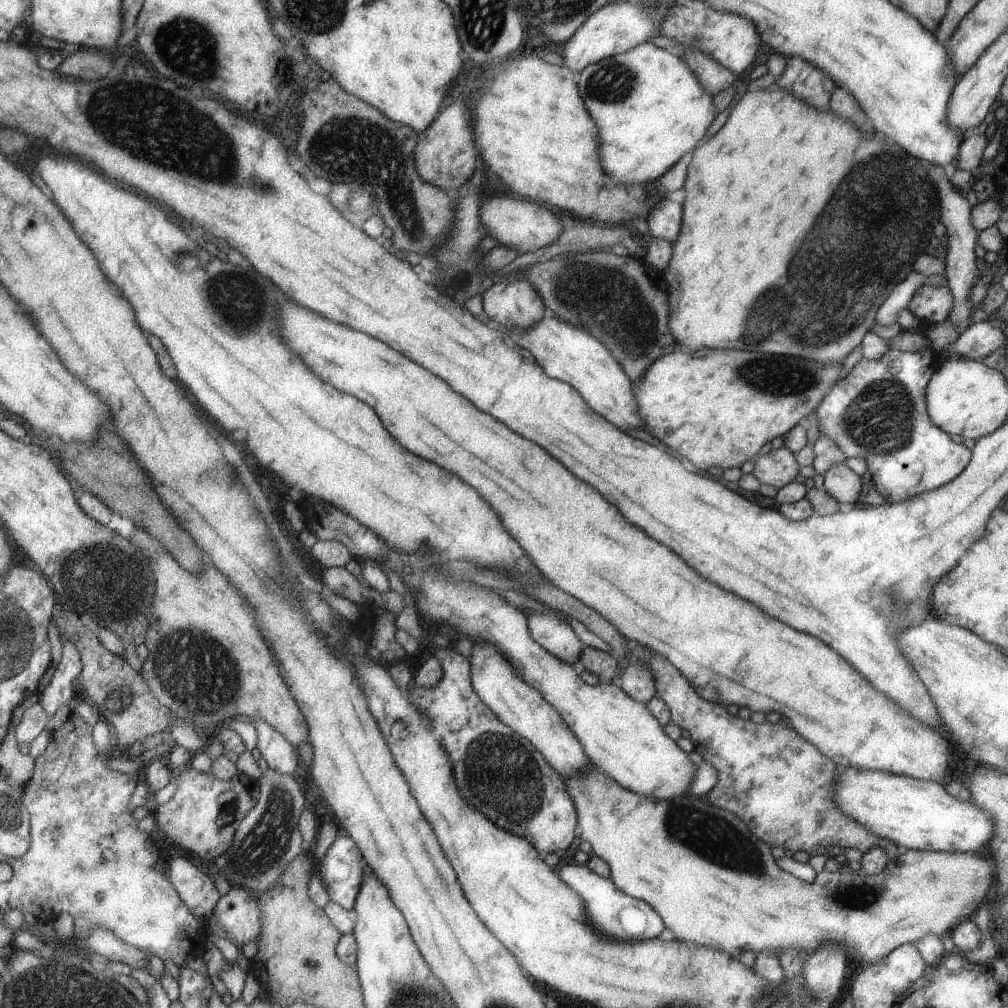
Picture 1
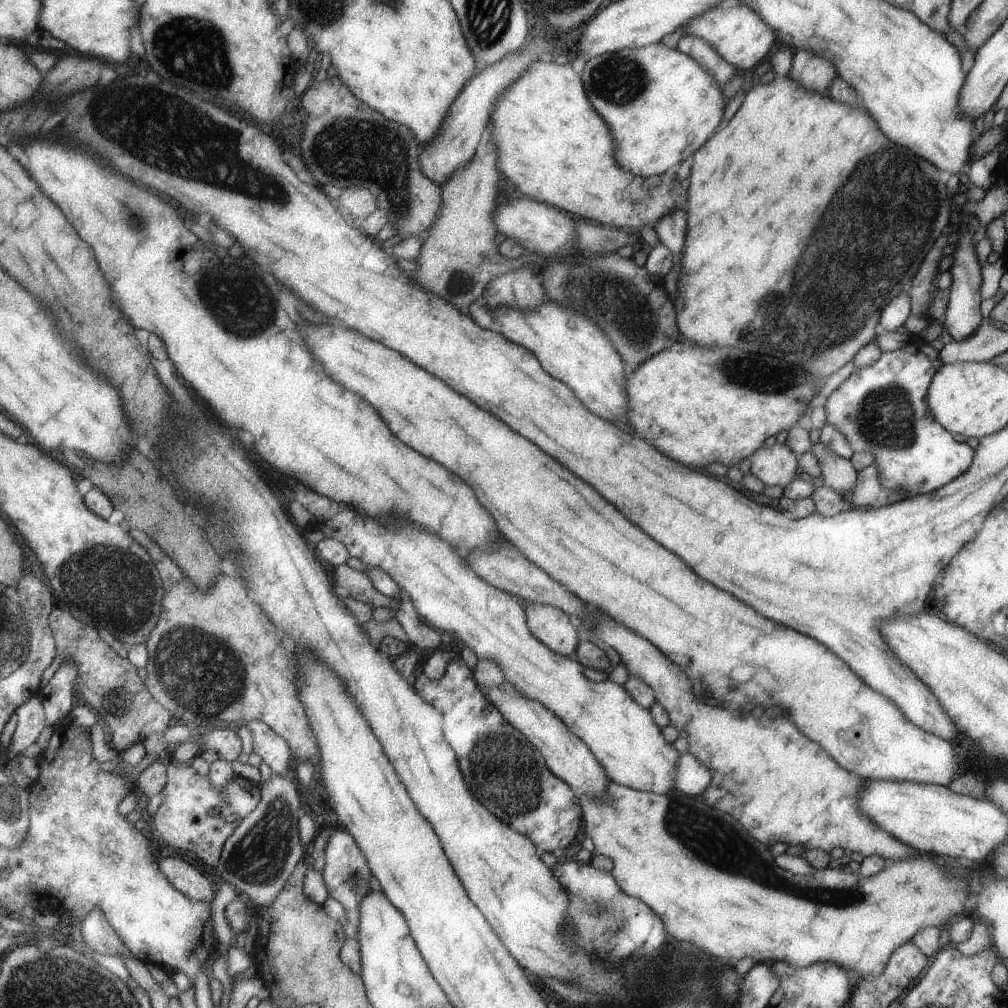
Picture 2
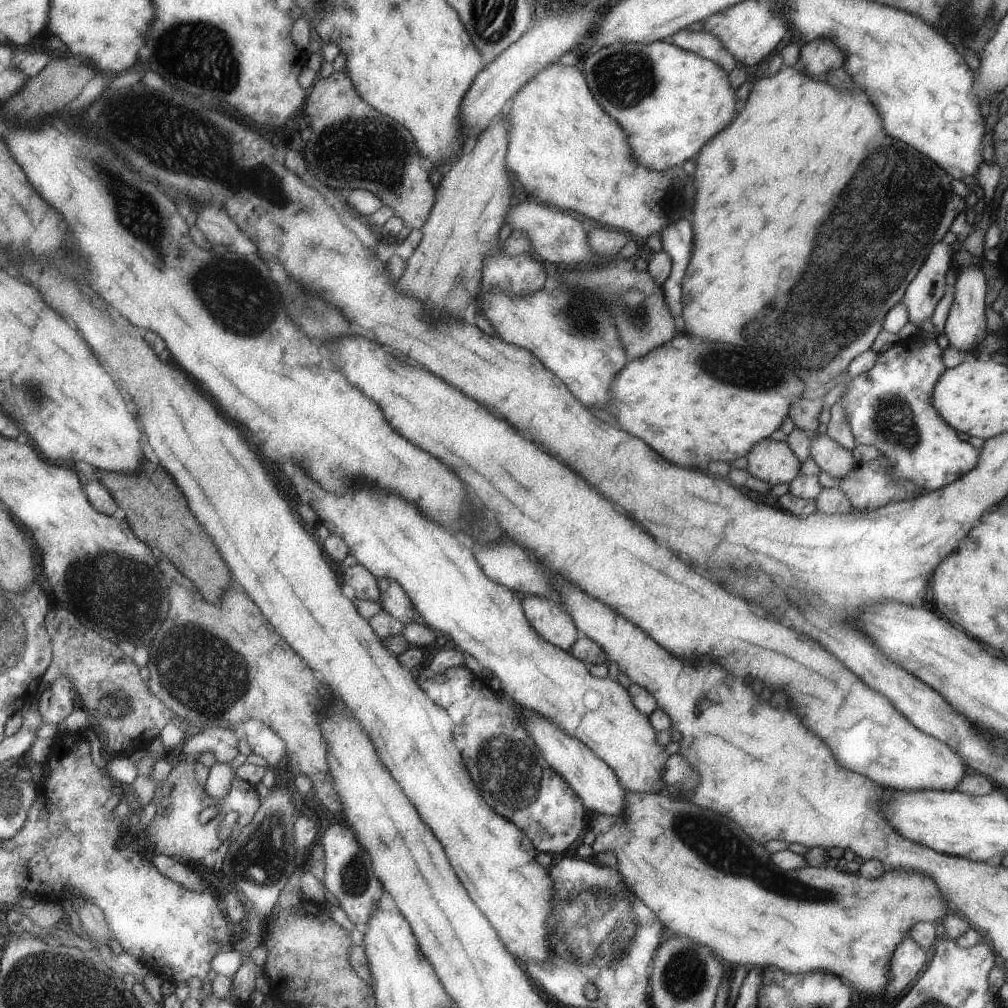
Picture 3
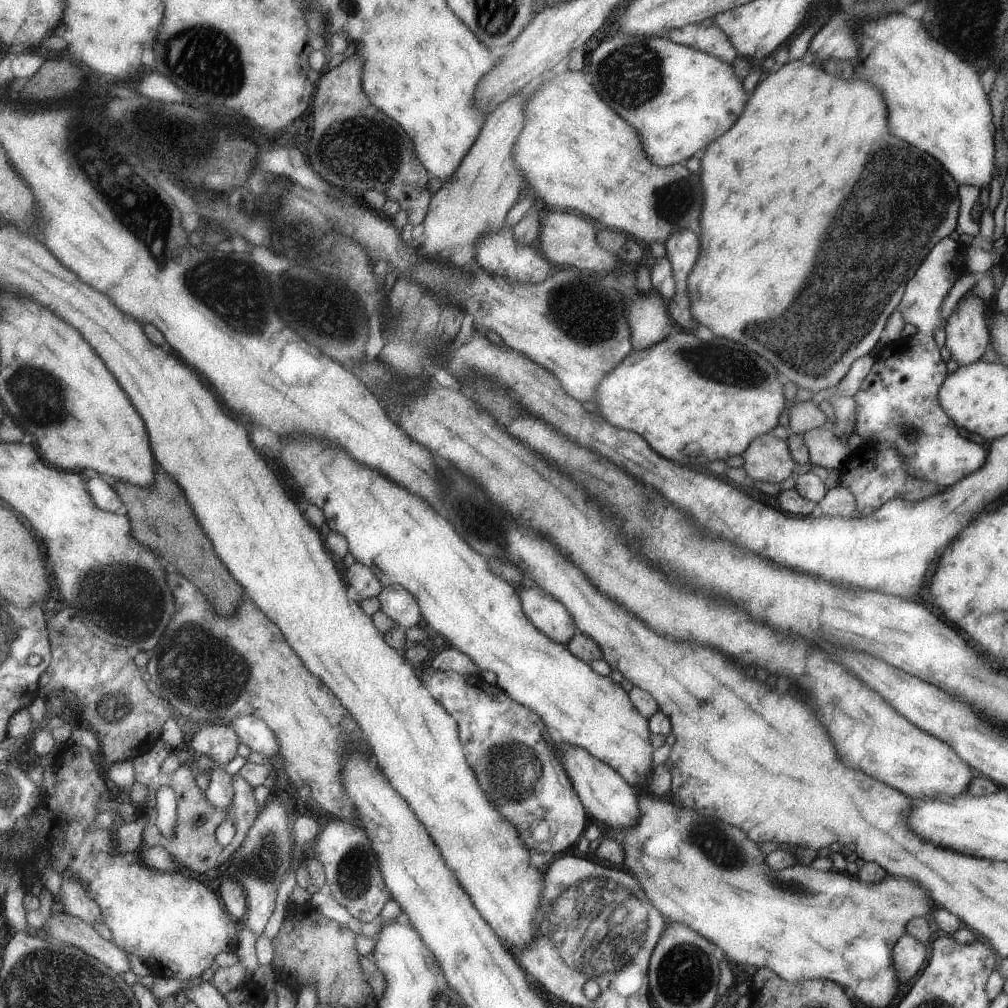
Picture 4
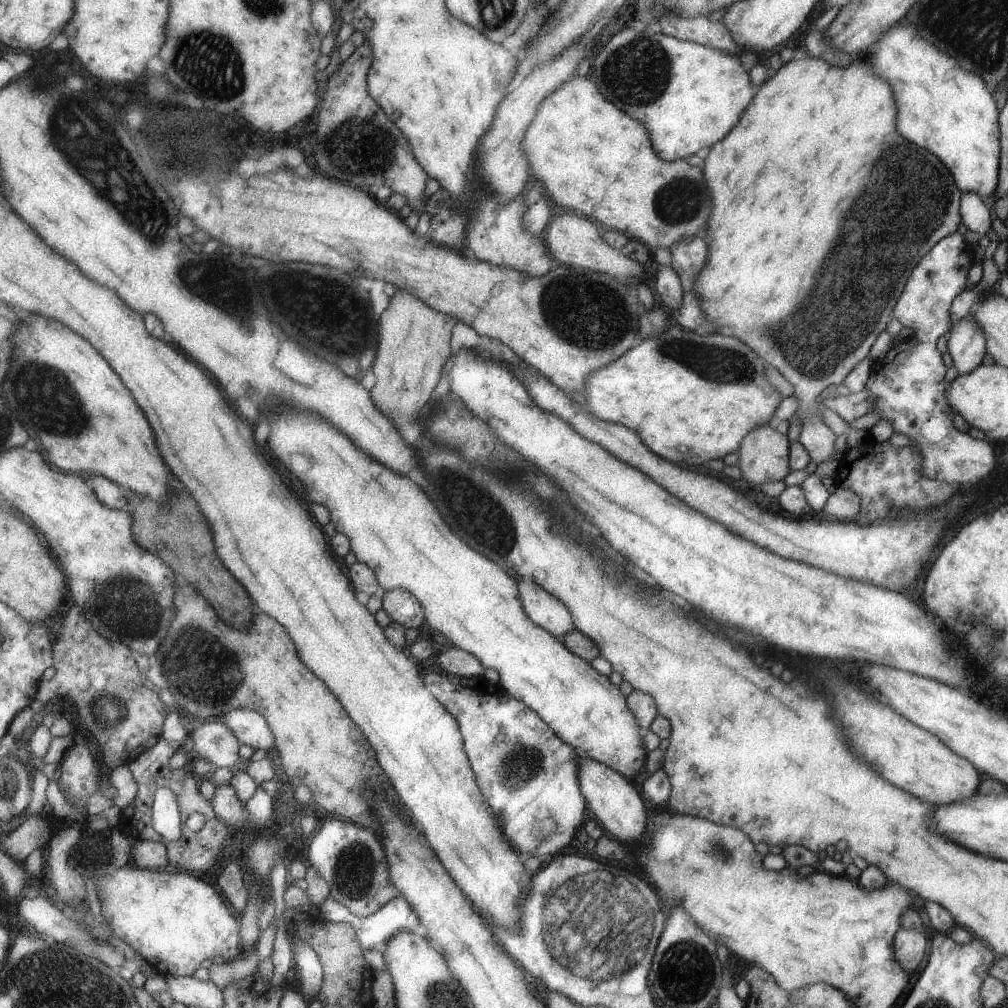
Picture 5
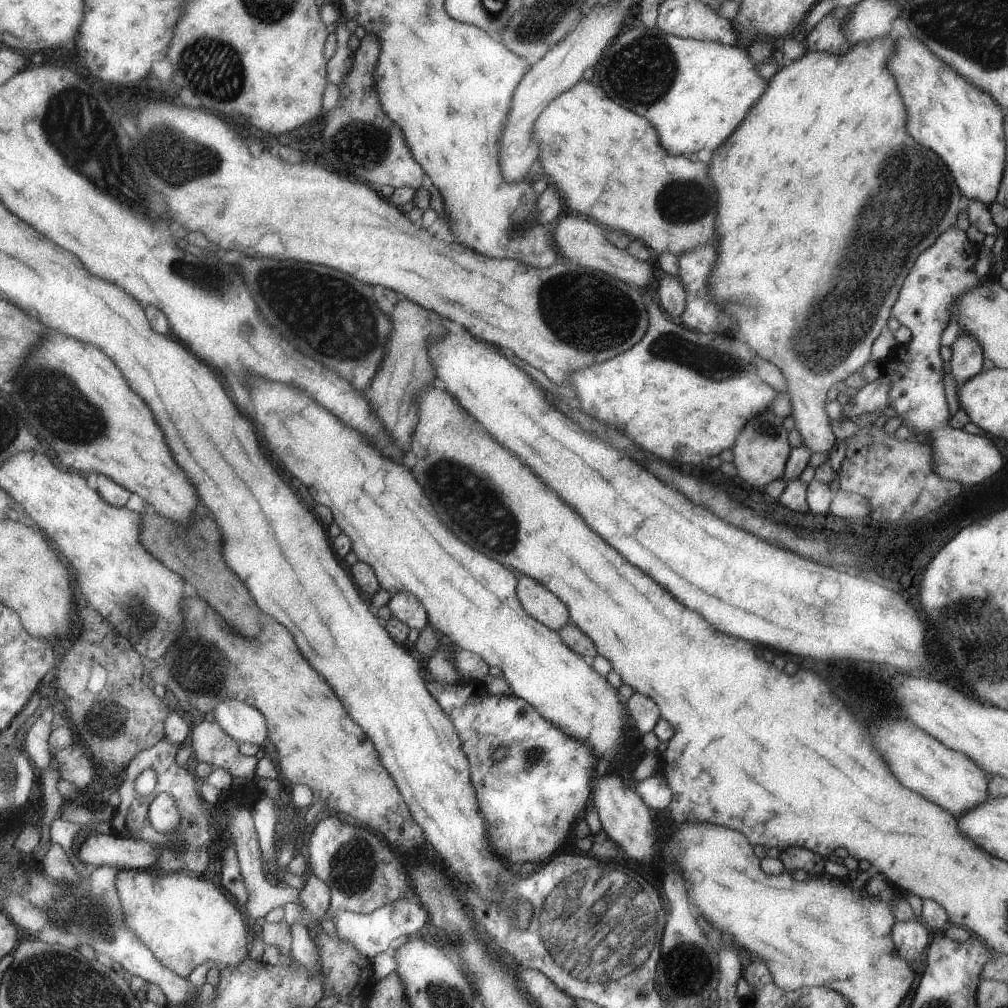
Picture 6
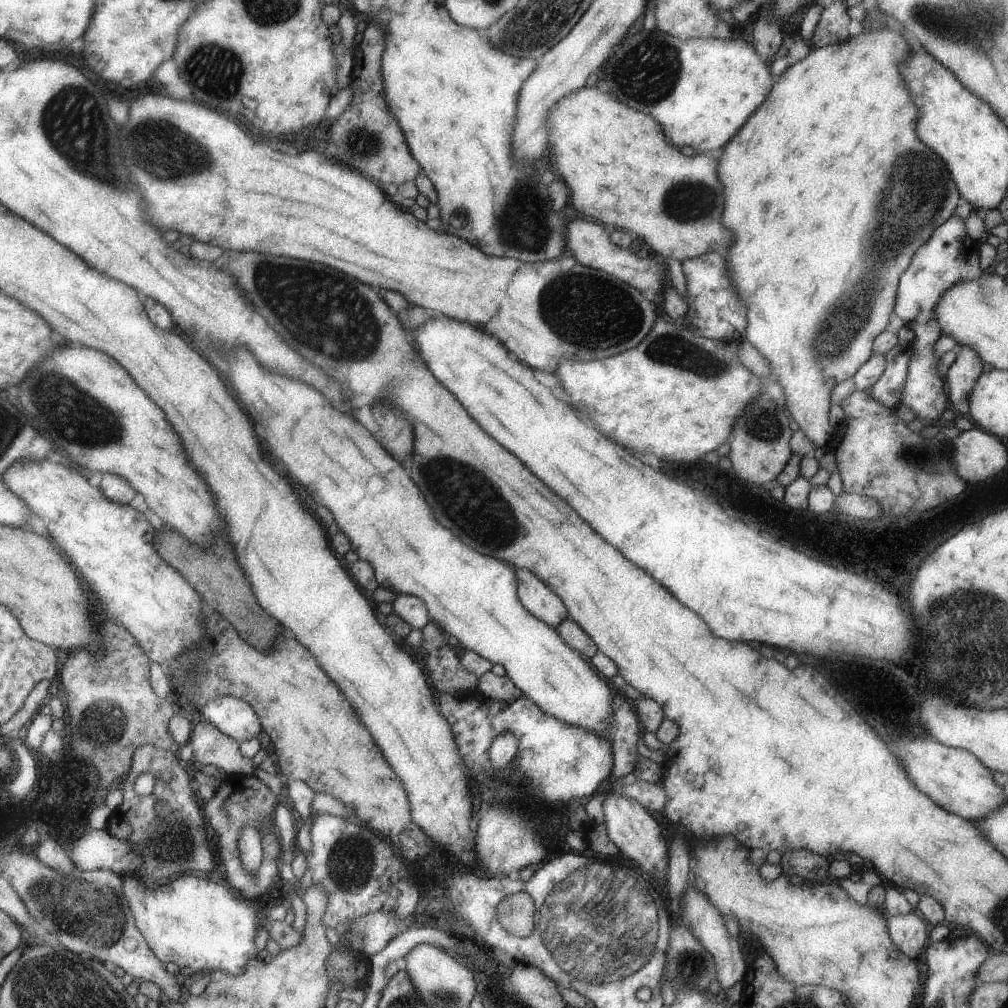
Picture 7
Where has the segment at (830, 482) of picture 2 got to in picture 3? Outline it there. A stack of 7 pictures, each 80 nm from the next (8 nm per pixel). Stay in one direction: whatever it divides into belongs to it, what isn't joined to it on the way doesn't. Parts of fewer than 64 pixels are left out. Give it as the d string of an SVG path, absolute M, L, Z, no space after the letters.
M818 434L810 439L810 457L835 483L851 474L854 467L853 457L849 451L843 450L834 440L825 434Z

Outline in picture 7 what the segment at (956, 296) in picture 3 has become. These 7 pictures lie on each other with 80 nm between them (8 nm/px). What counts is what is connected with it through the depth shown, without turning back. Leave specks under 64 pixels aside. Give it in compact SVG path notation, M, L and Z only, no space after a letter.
M967 345L959 346L959 352L948 366L948 372L943 376L943 381L950 408L957 415L966 416L969 408L969 391L983 372L981 367L983 362L974 348Z

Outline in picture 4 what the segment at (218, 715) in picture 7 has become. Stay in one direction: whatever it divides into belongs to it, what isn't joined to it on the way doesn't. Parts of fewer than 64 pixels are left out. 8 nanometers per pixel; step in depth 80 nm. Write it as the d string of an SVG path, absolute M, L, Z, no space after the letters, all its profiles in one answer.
M250 715L237 716L230 721L229 726L237 732L241 743L254 752L262 753L268 758L279 754L281 744L265 720Z

